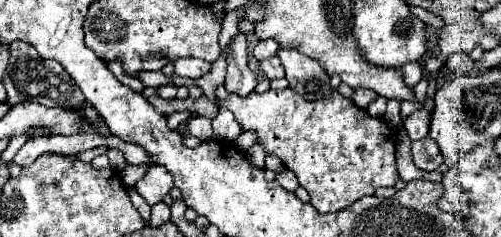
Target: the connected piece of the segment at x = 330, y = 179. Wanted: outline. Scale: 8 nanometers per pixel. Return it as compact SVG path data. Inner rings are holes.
M291 88L285 90L267 90L263 94L251 92L249 96L237 96L229 94L225 100L209 100L205 94L201 98L191 98L187 96L185 100L181 98L171 98L165 100L161 96L151 96L147 98L149 104L163 116L169 116L173 112L189 112L189 114L199 114L205 118L215 118L219 108L227 108L235 114L235 120L241 124L241 128L253 130L257 134L257 144L265 148L265 154L273 154L281 158L281 162L295 172L299 184L309 192L311 204L319 212L337 212L347 206L351 206L355 200L363 196L375 194L377 188L383 186L393 186L399 180L399 172L395 166L395 136L393 130L387 122L369 116L363 108L357 108L351 100L339 96L337 90L333 90L333 98L327 100L317 100L317 102L307 102L303 96L293 92Z

